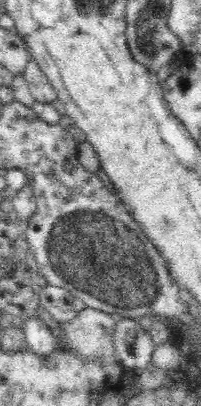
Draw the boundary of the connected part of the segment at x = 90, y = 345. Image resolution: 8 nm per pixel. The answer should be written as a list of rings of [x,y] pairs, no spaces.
[[[86,307],[65,328],[65,339],[61,346],[79,350],[84,357],[96,355],[101,359],[114,356],[114,317],[108,313]]]

